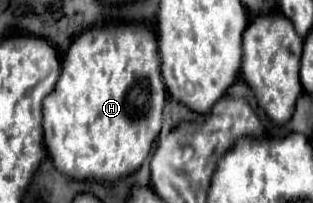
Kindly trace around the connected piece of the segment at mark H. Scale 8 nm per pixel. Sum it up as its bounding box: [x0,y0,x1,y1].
[43,24,167,186]

